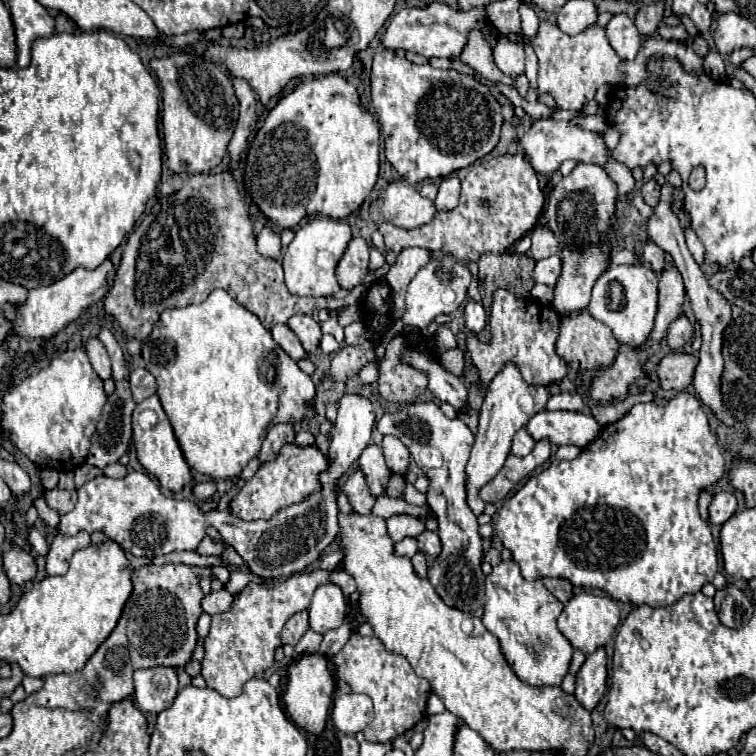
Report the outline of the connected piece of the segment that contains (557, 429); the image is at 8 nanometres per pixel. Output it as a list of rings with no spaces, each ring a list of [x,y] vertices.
[[[538,412],[528,424],[528,432],[534,440],[550,440],[552,444],[574,444],[578,448],[588,446],[600,434],[602,426],[592,414],[584,412]]]

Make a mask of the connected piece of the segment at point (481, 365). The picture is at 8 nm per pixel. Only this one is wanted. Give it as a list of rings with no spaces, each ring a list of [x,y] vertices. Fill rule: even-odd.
[[[498,290],[494,294],[494,304],[492,304],[492,314],[490,314],[490,330],[492,330],[492,340],[482,344],[476,334],[468,334],[466,338],[466,352],[472,358],[472,362],[478,366],[482,382],[490,384],[490,380],[498,374],[498,370],[506,364],[506,362],[516,362],[520,366],[520,372],[524,376],[524,380],[528,384],[542,384],[542,386],[550,386],[558,380],[562,380],[562,376],[566,376],[566,362],[556,354],[554,344],[558,338],[558,314],[534,300],[518,300],[516,296],[512,296],[506,290]]]

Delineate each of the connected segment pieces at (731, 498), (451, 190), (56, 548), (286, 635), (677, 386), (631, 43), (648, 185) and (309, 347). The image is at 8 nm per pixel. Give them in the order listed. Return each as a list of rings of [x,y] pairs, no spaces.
[[[720,492],[712,498],[712,502],[708,506],[708,516],[710,516],[708,520],[710,520],[710,524],[722,526],[736,510],[738,510],[736,496],[732,492]]]
[[[450,174],[444,176],[438,184],[438,196],[434,200],[436,210],[452,210],[458,204],[458,196],[460,196],[460,180],[458,176]]]
[[[80,530],[76,536],[64,536],[56,534],[56,538],[50,544],[50,550],[46,554],[46,572],[50,576],[60,576],[68,572],[68,562],[72,554],[80,548],[90,546],[90,534]]]
[[[302,610],[302,612],[296,612],[294,616],[290,616],[290,620],[284,624],[280,640],[282,640],[282,644],[296,646],[306,630],[308,630],[308,612]]]
[[[686,352],[666,354],[656,366],[656,376],[660,386],[664,390],[678,390],[678,392],[686,390],[692,384],[696,364],[698,362],[692,358],[692,354]]]
[[[626,14],[612,16],[612,20],[606,24],[606,36],[610,40],[610,46],[616,50],[620,58],[624,60],[636,58],[642,38],[634,26],[634,20],[630,20]]]
[[[652,178],[652,180],[648,180],[648,182],[644,182],[644,184],[642,184],[642,188],[640,188],[640,192],[642,192],[644,200],[646,200],[650,206],[656,206],[656,204],[658,204],[660,186],[658,186],[658,182],[656,182],[654,178]]]
[[[298,314],[298,316],[292,316],[288,320],[288,326],[294,330],[294,334],[300,338],[304,350],[310,354],[310,352],[316,352],[318,344],[320,344],[320,338],[322,338],[322,330],[320,330],[320,324],[308,316],[308,314]]]

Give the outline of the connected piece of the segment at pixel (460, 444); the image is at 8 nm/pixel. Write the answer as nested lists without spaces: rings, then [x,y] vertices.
[[[414,402],[414,404],[408,404],[404,406],[400,412],[386,412],[382,414],[382,418],[376,422],[376,430],[380,434],[392,434],[396,438],[400,438],[406,448],[410,450],[414,462],[418,464],[418,468],[428,476],[430,480],[430,488],[426,492],[428,496],[428,506],[430,510],[434,512],[438,524],[440,524],[440,540],[442,540],[442,552],[440,556],[436,558],[434,566],[428,570],[428,580],[430,584],[434,586],[436,594],[452,608],[458,608],[458,610],[464,610],[464,612],[476,612],[478,608],[484,606],[484,574],[480,570],[480,564],[482,564],[482,536],[478,534],[478,522],[476,522],[476,516],[472,514],[470,506],[466,504],[466,462],[468,462],[468,456],[470,456],[470,448],[474,444],[474,434],[470,432],[470,428],[454,418],[446,418],[438,404],[434,402]]]

